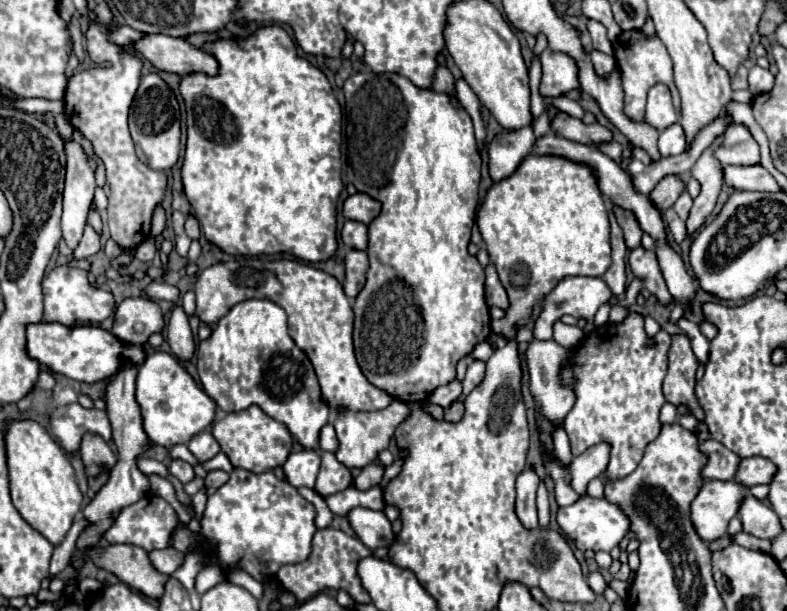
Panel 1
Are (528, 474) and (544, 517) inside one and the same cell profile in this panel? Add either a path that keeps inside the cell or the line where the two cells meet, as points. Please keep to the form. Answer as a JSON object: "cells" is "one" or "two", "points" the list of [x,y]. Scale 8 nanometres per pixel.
{"cells":"two","points":[[539,528],[537,491],[538,486],[540,485],[540,481]]}

